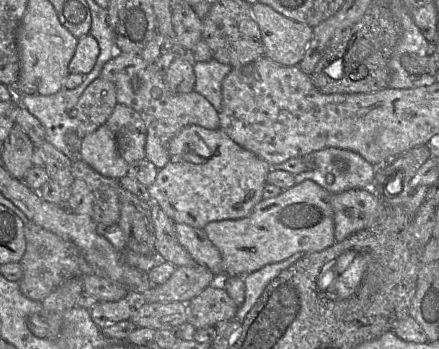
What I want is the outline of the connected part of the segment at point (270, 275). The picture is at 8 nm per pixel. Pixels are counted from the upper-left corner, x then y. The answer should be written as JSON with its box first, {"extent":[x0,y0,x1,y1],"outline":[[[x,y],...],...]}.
{"extent":[233,253,305,322],"outline":[[[295,253],[281,262],[266,265],[261,269],[244,276],[245,298],[243,304],[238,307],[233,320],[243,322],[245,316],[262,295],[268,283],[278,276],[281,271],[294,264],[303,255],[305,254]]]}

